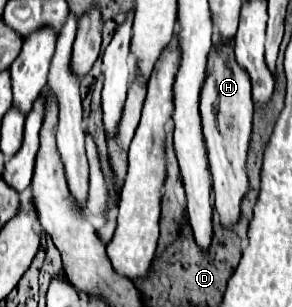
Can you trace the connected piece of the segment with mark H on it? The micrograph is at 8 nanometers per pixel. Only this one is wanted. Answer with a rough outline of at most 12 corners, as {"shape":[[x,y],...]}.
{"shape":[[212,45],[202,133],[222,225],[248,189],[250,77],[234,45]]}

